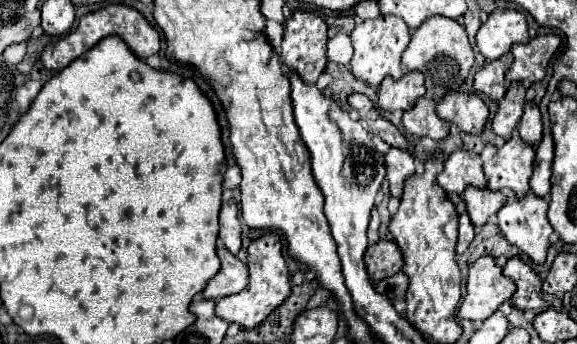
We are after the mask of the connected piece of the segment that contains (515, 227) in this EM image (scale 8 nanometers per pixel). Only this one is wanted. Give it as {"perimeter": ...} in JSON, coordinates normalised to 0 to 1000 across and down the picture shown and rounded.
{"perimeter":[[[912,564],[908,576],[894,576],[894,570],[884,570],[880,587],[867,605],[863,616],[863,657],[873,680],[873,692],[898,715],[925,767],[943,767],[946,756],[946,733],[953,721],[953,680],[960,674],[957,657],[950,651],[950,634],[946,634],[946,610],[950,610],[950,587],[943,576],[932,576],[929,564]]]}

